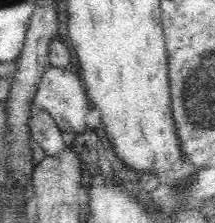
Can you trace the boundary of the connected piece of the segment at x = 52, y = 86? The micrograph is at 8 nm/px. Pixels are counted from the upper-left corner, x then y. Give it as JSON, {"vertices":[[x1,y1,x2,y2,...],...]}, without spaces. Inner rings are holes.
{"vertices":[[51,67,45,70,42,76,34,106,44,108,55,119,62,131,70,131,76,134,85,132,87,126,86,114,90,111,91,103,82,82,81,75,71,71,68,67]]}

